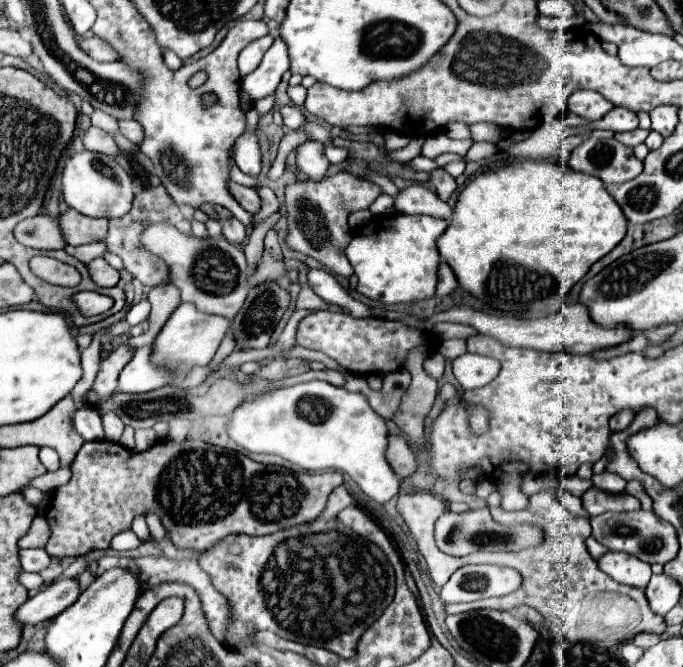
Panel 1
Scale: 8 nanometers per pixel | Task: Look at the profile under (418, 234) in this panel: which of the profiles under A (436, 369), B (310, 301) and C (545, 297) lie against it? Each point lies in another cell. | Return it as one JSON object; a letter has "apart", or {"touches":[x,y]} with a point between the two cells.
{"A":"apart","B":"apart","C":{"touches":[438,238]}}

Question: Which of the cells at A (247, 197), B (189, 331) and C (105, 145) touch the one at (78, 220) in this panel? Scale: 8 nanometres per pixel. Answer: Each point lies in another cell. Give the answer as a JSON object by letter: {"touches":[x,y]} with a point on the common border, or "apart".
{"A":"apart","B":"apart","C":"apart"}

